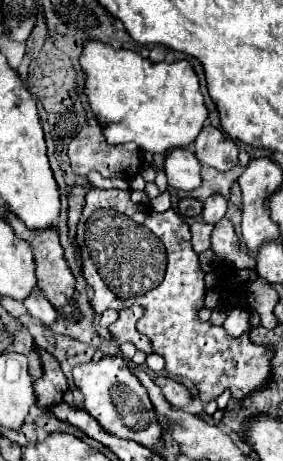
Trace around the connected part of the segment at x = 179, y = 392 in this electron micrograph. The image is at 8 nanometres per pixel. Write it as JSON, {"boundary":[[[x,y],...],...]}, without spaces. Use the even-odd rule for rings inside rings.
{"boundary":[[[158,377],[156,379],[156,385],[162,389],[166,401],[176,407],[176,409],[184,409],[188,403],[190,403],[190,393],[184,385],[168,379],[168,377]]]}

